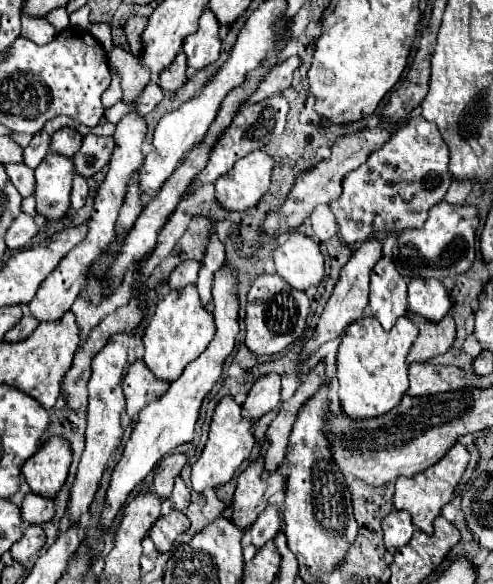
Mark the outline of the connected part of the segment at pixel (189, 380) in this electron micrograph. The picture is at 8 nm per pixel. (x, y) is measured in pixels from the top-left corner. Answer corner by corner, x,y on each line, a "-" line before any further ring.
211,234
205,258
201,262
197,290
199,290
201,302
207,306
211,302
211,288
213,288
215,338
209,342
207,350
195,362
191,362
175,382
171,382
171,386
169,386
165,396
161,396
159,400
153,400
145,410
141,410
141,414
137,418
137,424
135,424
135,430
131,432
131,436
129,436
129,440
125,444
123,456
117,462
117,466
113,470
113,476
111,476
111,484
107,488
105,508
103,508
103,514
101,514
101,526
103,528
111,528
113,526
113,520
119,514
121,506
125,504
127,496
143,482
143,478
155,468
155,464
163,456
175,452
181,444
187,444
187,442
193,440
193,430
195,430
195,422
197,422
197,416
199,416
201,402
207,396
207,392
213,388
213,384
221,378
223,362
233,352
235,336
239,332
239,324
237,324
239,306
237,306
237,296
235,296
237,274
231,272
229,266
223,266
223,262
225,262
225,246
219,242
219,238
215,234

